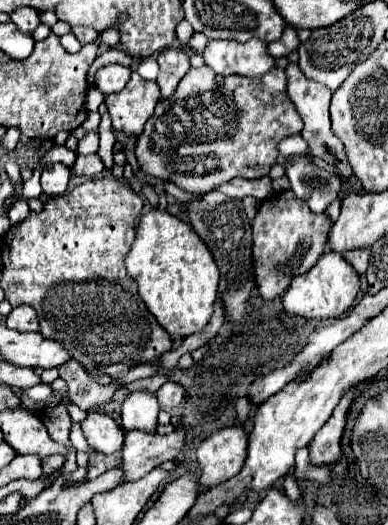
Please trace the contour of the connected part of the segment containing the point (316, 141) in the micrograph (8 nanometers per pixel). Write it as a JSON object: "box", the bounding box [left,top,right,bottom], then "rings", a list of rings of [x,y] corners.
{"box":[286,63,352,177],"rings":[[[288,63],[286,77],[288,77],[286,93],[288,93],[288,99],[294,103],[298,115],[304,121],[304,127],[302,127],[302,133],[300,135],[308,143],[310,155],[312,157],[320,157],[320,159],[324,159],[330,165],[336,165],[344,177],[350,177],[352,175],[352,169],[350,169],[350,163],[348,163],[346,153],[344,153],[344,147],[338,141],[338,137],[334,137],[334,133],[330,129],[330,113],[328,113],[328,107],[330,107],[332,93],[322,83],[316,83],[312,79],[306,79],[306,75],[302,75],[302,71],[300,71],[300,67],[296,63]]]}

